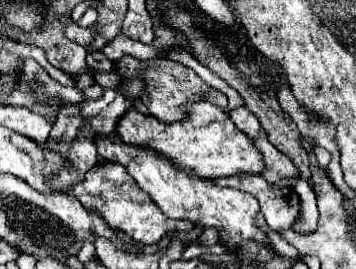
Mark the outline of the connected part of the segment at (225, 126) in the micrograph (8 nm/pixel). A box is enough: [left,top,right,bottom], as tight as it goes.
[116,102,266,178]

